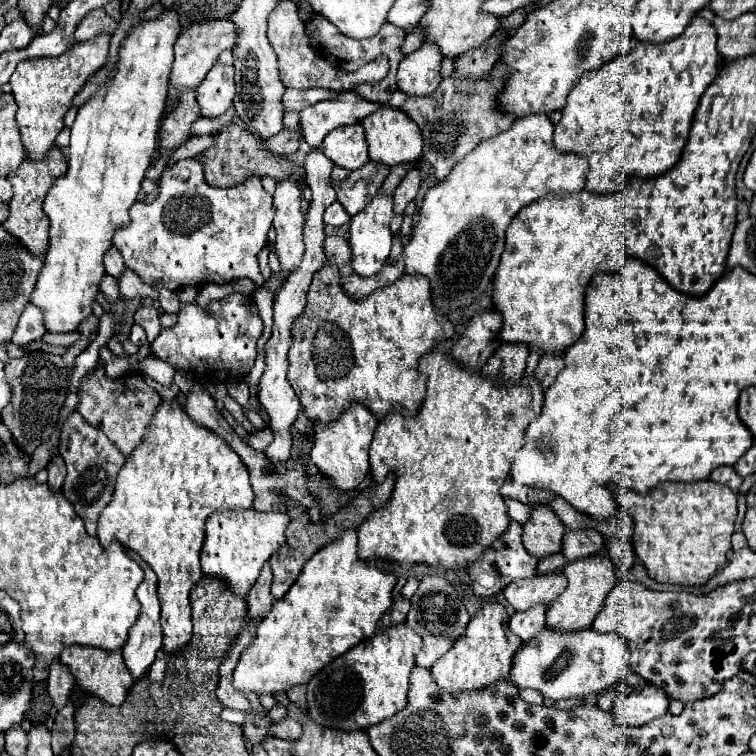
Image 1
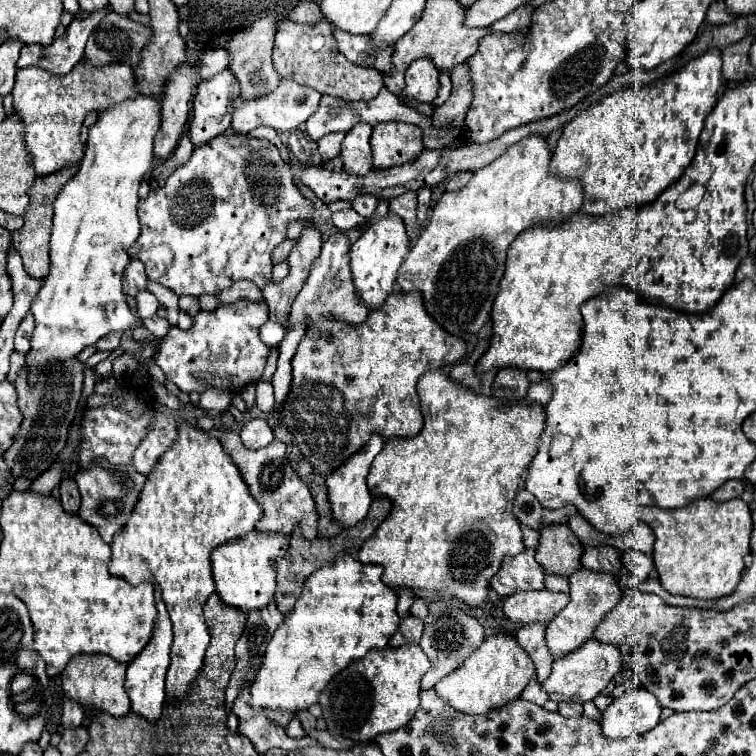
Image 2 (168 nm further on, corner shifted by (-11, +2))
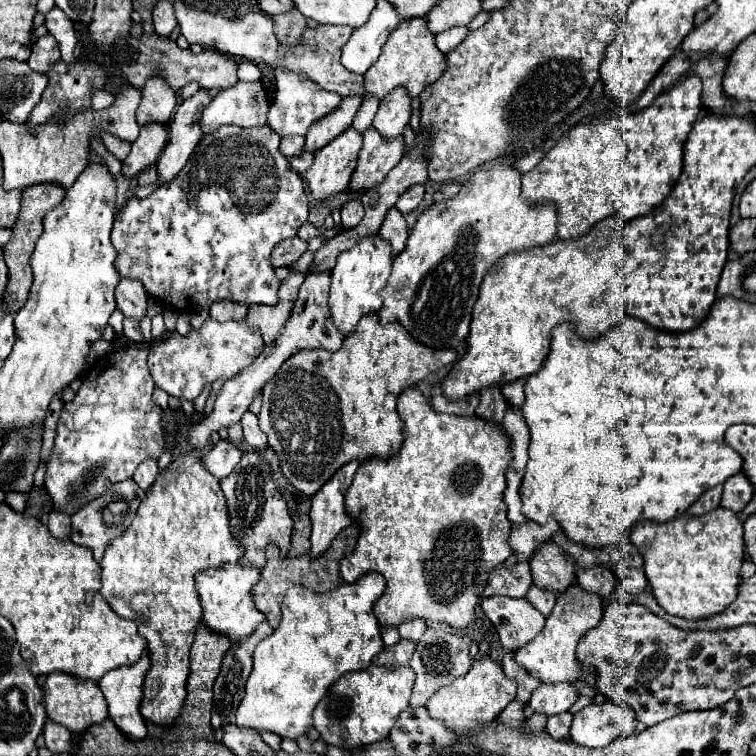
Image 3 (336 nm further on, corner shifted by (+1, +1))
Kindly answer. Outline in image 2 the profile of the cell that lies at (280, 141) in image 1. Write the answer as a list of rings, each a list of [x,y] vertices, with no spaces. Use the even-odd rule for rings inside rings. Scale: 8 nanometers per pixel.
[[[236,134],[236,136],[216,136],[212,138],[212,142],[204,144],[204,146],[198,146],[194,148],[190,160],[186,164],[182,164],[180,168],[176,168],[166,184],[156,190],[156,192],[150,192],[146,200],[142,200],[138,204],[138,214],[140,214],[140,224],[142,224],[142,234],[140,234],[140,240],[136,242],[134,246],[134,252],[136,256],[132,258],[138,258],[144,266],[146,266],[146,276],[152,280],[152,282],[160,282],[162,286],[174,290],[178,296],[182,294],[190,294],[190,296],[200,296],[200,294],[218,294],[220,290],[232,286],[234,282],[246,278],[246,280],[252,280],[256,282],[258,288],[264,288],[270,278],[272,278],[272,260],[270,260],[270,254],[272,250],[284,242],[286,238],[286,224],[292,222],[292,220],[308,220],[312,218],[312,206],[310,202],[298,192],[298,188],[294,186],[292,182],[292,170],[290,166],[278,166],[280,162],[280,156],[278,156],[278,148],[268,142],[268,140],[256,140],[256,138],[246,138],[244,134]]]

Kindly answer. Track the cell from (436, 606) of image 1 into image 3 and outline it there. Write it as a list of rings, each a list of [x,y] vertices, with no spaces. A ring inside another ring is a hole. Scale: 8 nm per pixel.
[[[436,625],[426,627],[426,633],[422,635],[422,639],[418,643],[414,657],[410,659],[410,667],[416,673],[416,683],[414,683],[414,691],[412,691],[412,699],[410,699],[412,707],[426,707],[428,699],[440,687],[446,687],[448,683],[452,683],[454,679],[458,679],[472,667],[472,659],[468,655],[470,645],[472,645],[472,641],[468,637],[448,633]]]

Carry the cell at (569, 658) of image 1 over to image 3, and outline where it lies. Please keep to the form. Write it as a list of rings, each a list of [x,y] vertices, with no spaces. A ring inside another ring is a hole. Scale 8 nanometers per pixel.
[[[542,683],[534,693],[532,699],[528,701],[528,707],[534,713],[544,713],[544,715],[556,715],[564,713],[570,709],[570,705],[576,701],[578,693],[574,689],[574,683]]]

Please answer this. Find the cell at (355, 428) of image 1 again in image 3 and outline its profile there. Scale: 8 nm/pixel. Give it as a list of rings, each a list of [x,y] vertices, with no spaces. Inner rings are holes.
[[[350,461],[312,497],[310,521],[312,521],[312,537],[310,537],[310,557],[320,557],[332,543],[332,539],[352,523],[352,519],[344,511],[344,495],[350,487],[354,473],[358,469],[358,461]]]

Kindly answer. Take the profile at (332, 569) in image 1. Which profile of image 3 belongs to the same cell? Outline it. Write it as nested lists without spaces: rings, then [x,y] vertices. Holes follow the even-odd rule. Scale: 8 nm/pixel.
[[[366,573],[356,583],[342,583],[330,593],[310,593],[304,587],[292,587],[282,601],[280,627],[258,643],[254,649],[254,669],[246,681],[244,699],[236,711],[236,725],[256,731],[270,731],[280,737],[298,739],[312,727],[312,711],[344,673],[362,671],[384,649],[380,625],[374,617],[374,603],[384,593],[384,577],[380,573]]]

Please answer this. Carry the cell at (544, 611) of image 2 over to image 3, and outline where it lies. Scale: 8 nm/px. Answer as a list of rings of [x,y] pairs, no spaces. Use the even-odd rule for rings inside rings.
[[[488,597],[482,599],[482,609],[496,627],[502,647],[508,651],[530,643],[546,623],[546,617],[526,599]]]

